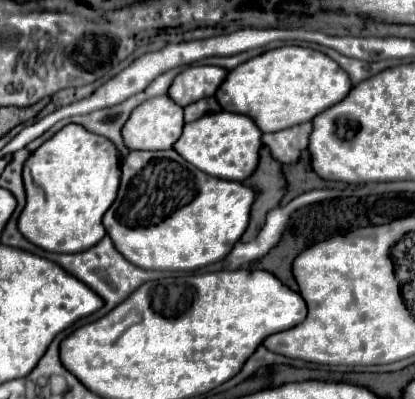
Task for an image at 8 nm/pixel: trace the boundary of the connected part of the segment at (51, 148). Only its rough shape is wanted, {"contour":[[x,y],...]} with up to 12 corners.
{"contour":[[62,127],[24,163],[30,243],[90,249],[118,193],[112,141]]}

